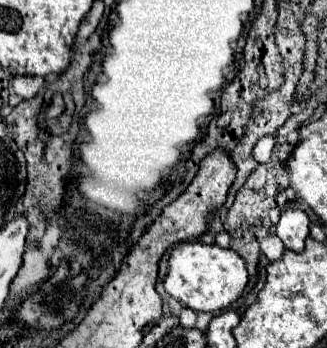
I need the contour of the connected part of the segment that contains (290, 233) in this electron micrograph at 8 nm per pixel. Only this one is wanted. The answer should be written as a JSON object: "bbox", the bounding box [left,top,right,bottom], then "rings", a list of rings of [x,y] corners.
{"bbox":[276,209,310,251],"rings":[[[300,209],[284,211],[278,225],[276,225],[276,235],[282,239],[286,249],[302,251],[304,241],[310,235],[310,219],[308,219],[308,215],[304,211],[300,211]]]}

